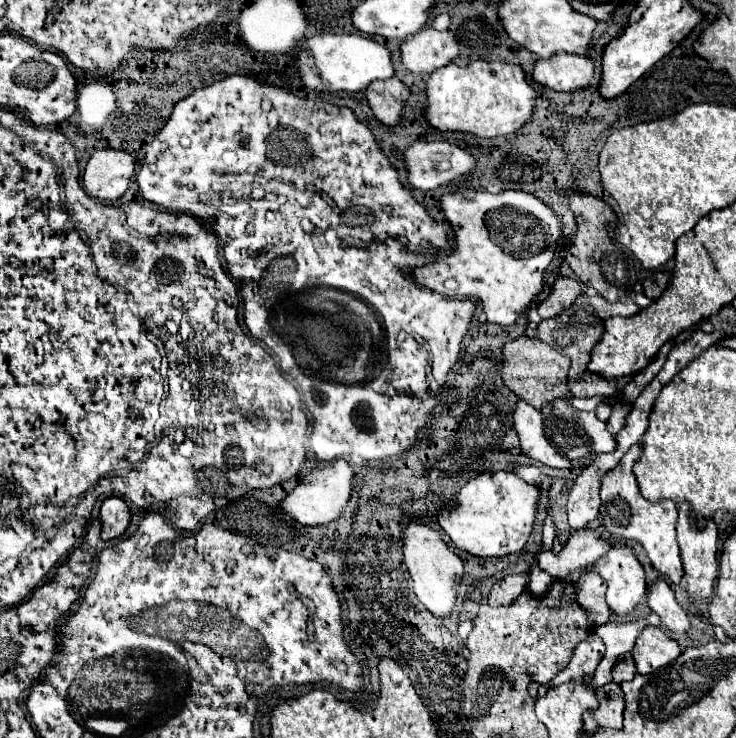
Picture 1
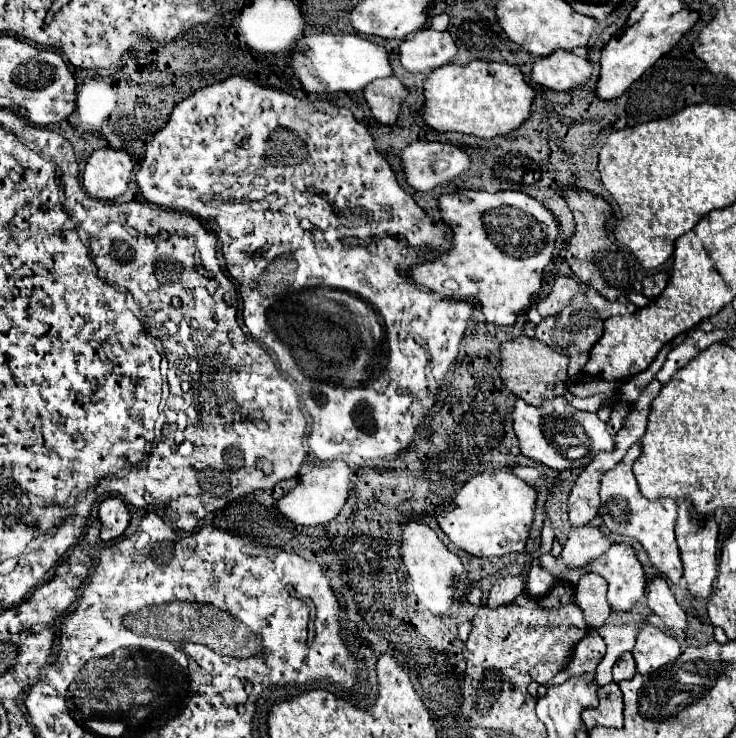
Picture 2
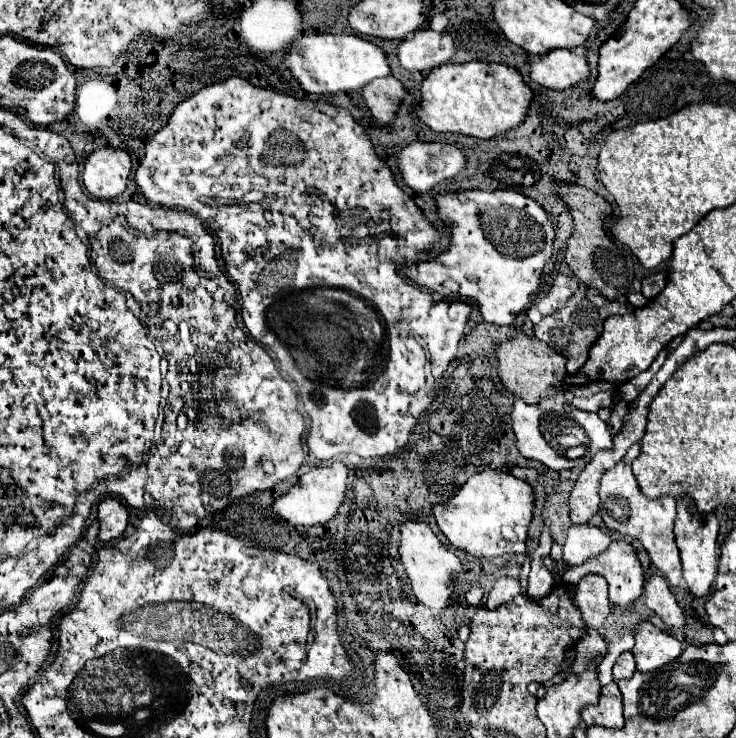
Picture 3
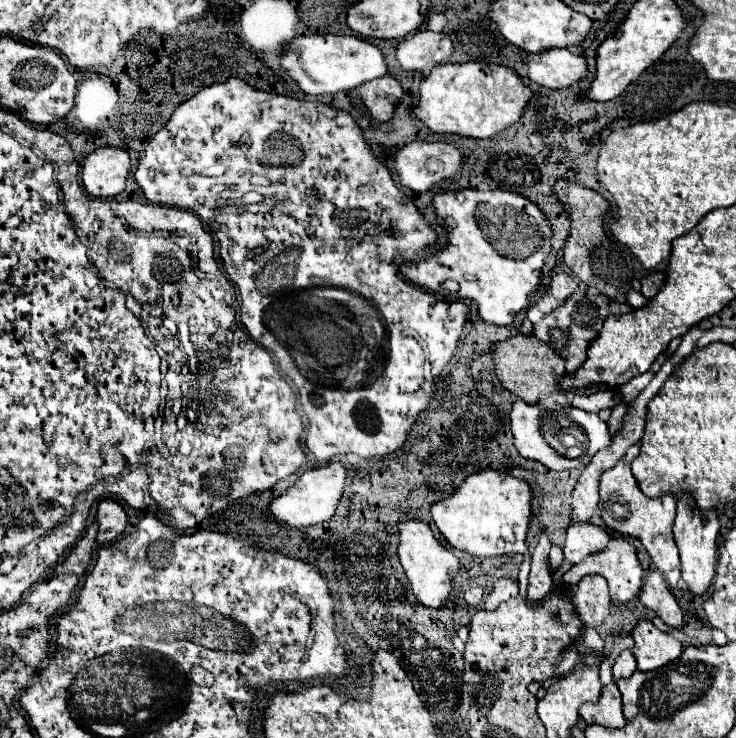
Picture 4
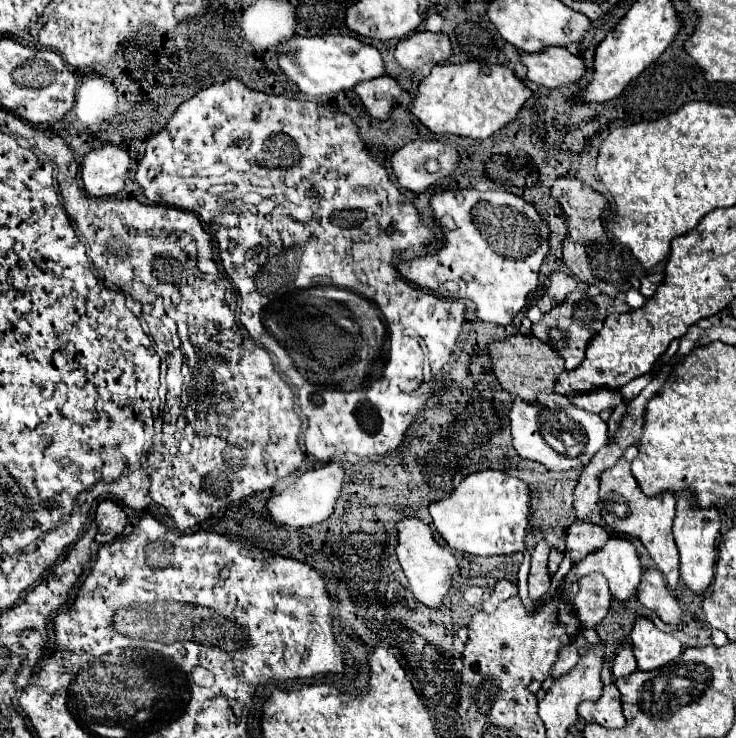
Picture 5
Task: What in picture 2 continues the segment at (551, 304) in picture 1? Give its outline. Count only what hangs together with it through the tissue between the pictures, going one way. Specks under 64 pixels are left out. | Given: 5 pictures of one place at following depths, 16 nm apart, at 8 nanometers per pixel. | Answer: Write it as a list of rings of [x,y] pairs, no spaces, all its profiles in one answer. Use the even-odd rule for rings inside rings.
[[[556,276],[554,278],[554,286],[550,290],[548,296],[540,298],[536,308],[540,308],[540,314],[546,318],[550,314],[556,314],[556,310],[560,312],[580,290],[580,284],[576,278],[570,276]]]

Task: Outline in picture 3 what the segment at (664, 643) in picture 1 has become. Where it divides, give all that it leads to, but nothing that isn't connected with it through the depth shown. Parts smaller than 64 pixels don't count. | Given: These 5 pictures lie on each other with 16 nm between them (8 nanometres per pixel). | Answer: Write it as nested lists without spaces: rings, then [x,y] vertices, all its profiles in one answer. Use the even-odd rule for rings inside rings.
[[[648,620],[638,624],[634,640],[636,644],[632,648],[632,654],[640,672],[652,672],[656,668],[662,668],[664,664],[676,660],[682,652],[682,644],[676,636],[658,630]]]

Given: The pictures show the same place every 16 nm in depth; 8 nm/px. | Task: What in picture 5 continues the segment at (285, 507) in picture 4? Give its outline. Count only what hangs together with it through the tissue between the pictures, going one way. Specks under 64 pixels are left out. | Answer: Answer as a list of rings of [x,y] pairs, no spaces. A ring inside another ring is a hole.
[[[326,464],[322,468],[308,470],[300,478],[296,478],[296,482],[290,484],[286,490],[282,490],[276,496],[270,496],[266,502],[266,512],[278,526],[302,528],[318,524],[332,514],[332,508],[336,504],[336,498],[340,496],[342,486],[344,486],[344,470],[340,464]]]

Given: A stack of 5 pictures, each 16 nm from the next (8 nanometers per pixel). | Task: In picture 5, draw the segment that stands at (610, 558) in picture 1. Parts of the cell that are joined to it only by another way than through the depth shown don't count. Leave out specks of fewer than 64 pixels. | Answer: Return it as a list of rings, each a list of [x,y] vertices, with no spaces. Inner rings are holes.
[[[612,536],[602,548],[598,548],[596,552],[590,552],[582,562],[578,562],[574,568],[568,572],[565,576],[565,581],[578,581],[580,578],[588,572],[600,572],[606,576],[608,584],[610,584],[610,594],[612,598],[616,600],[628,600],[636,594],[636,586],[640,584],[640,576],[642,576],[642,566],[640,566],[640,560],[638,560],[638,554],[636,554],[636,548],[630,540],[626,538],[618,538],[618,536]]]

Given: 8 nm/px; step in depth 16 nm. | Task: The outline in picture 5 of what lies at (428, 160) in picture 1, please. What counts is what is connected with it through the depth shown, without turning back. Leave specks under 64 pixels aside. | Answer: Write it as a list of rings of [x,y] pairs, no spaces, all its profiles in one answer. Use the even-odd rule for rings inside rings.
[[[414,140],[390,156],[398,184],[410,192],[426,192],[458,166],[458,152],[442,142]]]

